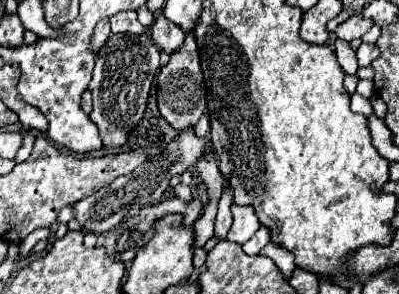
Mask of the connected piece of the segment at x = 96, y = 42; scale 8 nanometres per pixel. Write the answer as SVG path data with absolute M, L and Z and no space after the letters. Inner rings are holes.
M102 19L102 21L98 21L98 25L94 27L90 51L92 51L92 53L98 53L98 51L104 47L104 43L108 41L108 37L110 37L110 23L108 23L108 19Z

